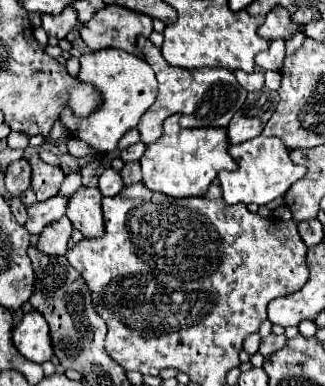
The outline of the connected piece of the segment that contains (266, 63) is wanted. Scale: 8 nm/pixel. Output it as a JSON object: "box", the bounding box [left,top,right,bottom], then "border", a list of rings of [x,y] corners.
{"box":[255,40,285,70],"border":[[[273,40],[265,52],[259,52],[255,56],[255,64],[265,70],[281,70],[283,58],[285,58],[285,42]]]}

